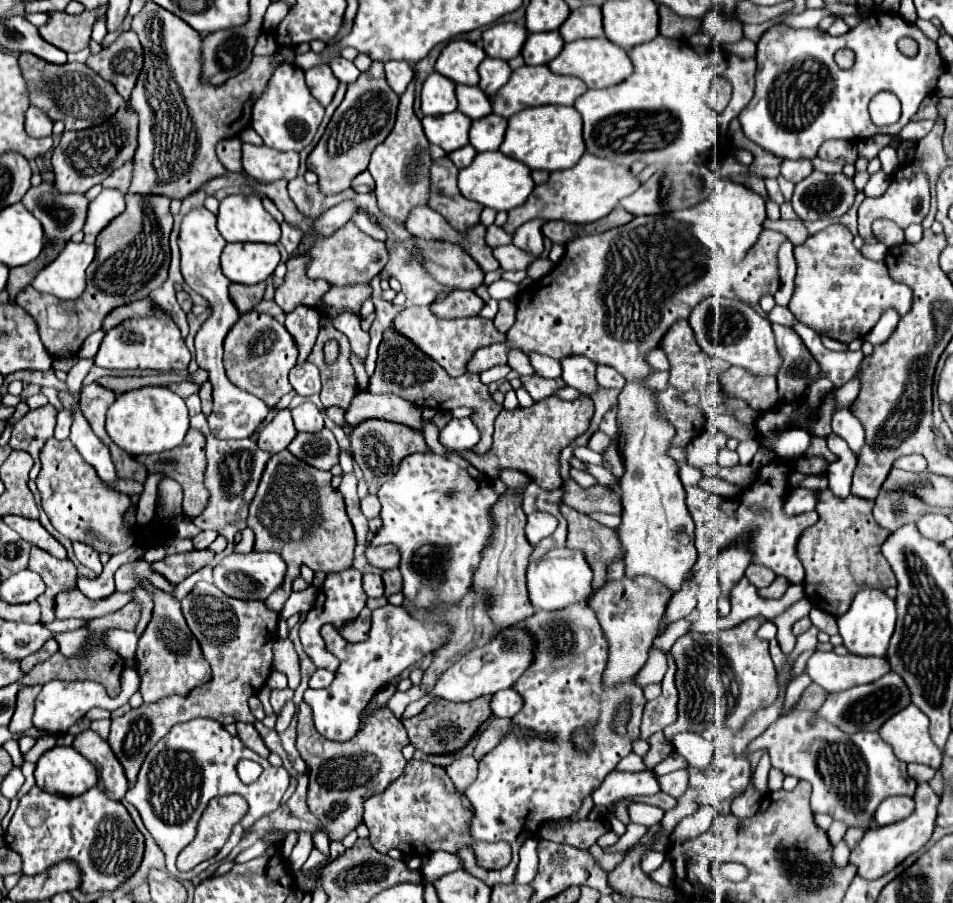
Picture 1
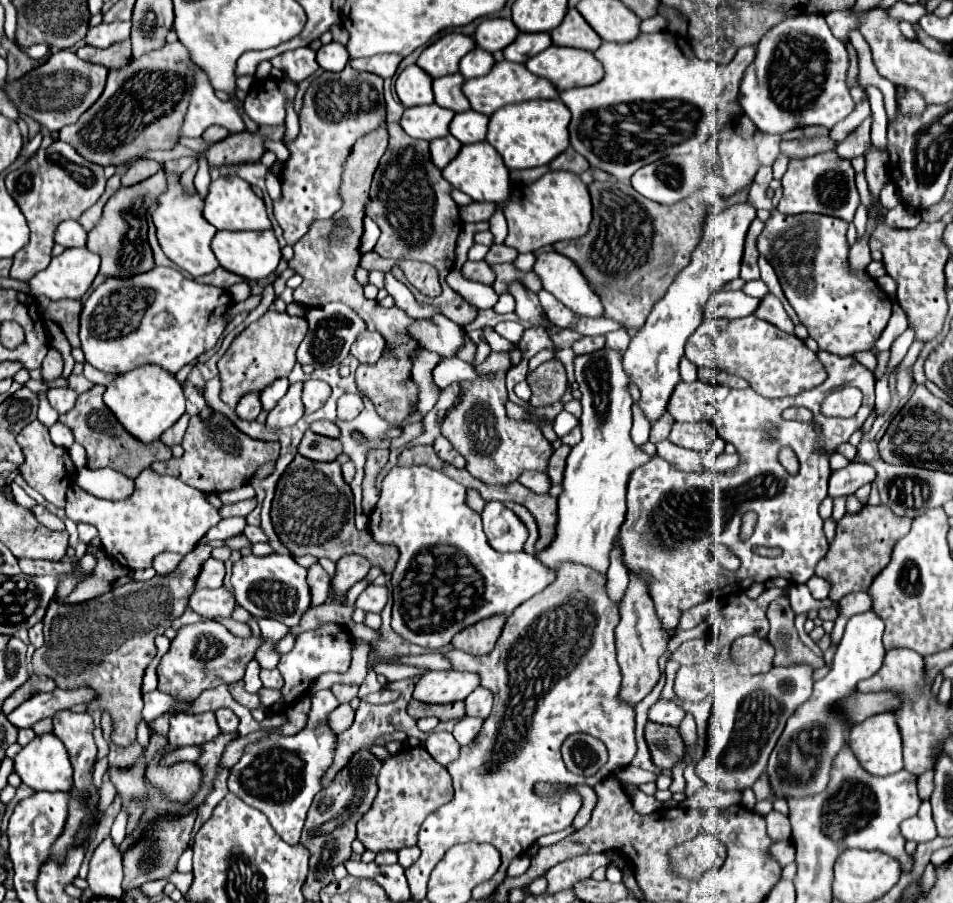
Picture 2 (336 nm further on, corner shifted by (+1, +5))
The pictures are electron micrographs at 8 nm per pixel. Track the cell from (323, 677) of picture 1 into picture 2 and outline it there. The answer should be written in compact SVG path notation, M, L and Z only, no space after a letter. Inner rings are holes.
M318 690L312 696L312 708L304 730L294 736L270 734L244 748L238 764L232 766L228 790L248 806L266 814L274 832L288 844L298 844L306 812L314 796L322 790L322 776L334 760L336 734L328 726L328 714L338 706L330 690Z

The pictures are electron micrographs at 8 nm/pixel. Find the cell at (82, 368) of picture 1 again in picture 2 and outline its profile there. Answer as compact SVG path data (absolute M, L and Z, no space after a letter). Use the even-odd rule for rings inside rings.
M56 422L52 428L50 428L50 438L62 446L62 448L70 448L72 442L74 442L74 436L72 436L72 430L60 422Z

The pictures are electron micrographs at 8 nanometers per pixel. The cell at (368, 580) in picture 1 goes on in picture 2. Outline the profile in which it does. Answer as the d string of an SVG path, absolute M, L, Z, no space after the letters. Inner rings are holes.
M370 584L356 600L356 608L364 610L364 612L376 612L380 614L382 608L386 606L386 598L388 598L388 590L386 586L376 586L376 584Z

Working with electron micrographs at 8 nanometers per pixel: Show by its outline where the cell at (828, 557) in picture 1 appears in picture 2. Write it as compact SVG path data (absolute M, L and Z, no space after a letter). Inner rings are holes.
M864 506L858 514L844 514L836 526L836 538L830 544L828 554L818 562L816 574L832 582L830 600L838 602L850 592L866 592L872 578L884 570L890 562L894 544L908 534L912 520L896 516L888 506Z

